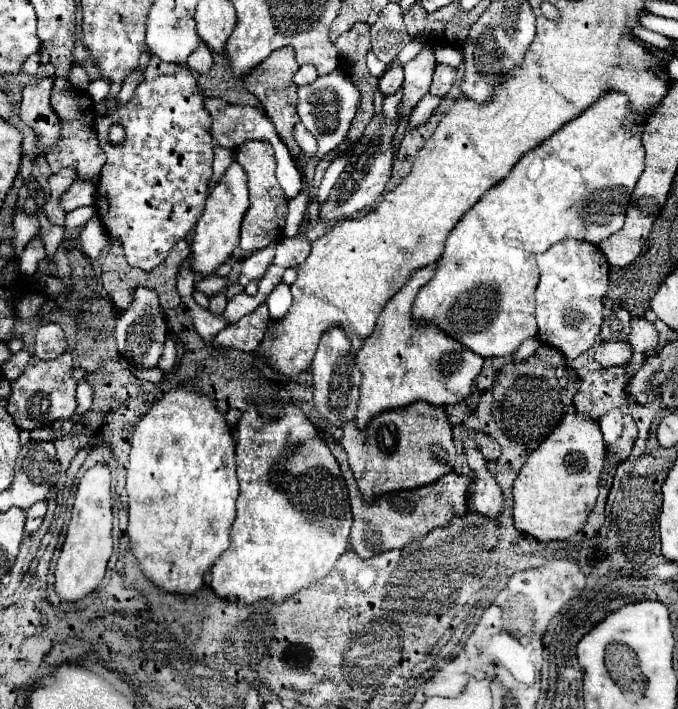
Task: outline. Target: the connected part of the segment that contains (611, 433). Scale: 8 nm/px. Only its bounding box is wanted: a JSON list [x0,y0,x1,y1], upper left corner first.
[600,410,622,444]

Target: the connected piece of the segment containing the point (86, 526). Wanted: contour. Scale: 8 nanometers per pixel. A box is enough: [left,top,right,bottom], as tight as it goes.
[56,464,112,602]

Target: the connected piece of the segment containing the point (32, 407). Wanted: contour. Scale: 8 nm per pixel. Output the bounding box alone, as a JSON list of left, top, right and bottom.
[8,352,76,430]

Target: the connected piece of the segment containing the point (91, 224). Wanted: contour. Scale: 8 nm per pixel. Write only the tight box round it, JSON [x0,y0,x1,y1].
[64,216,108,260]

